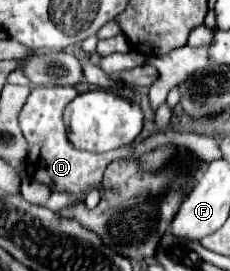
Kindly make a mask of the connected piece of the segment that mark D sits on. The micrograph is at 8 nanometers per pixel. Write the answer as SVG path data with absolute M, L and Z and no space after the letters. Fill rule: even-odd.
M32 87L32 93L20 113L20 127L24 131L26 141L30 143L28 151L28 173L34 175L40 183L48 185L52 191L70 191L78 195L76 203L86 199L88 185L100 185L104 169L120 157L132 153L132 145L120 147L110 153L86 153L76 151L66 137L66 127L62 121L62 111L66 103L70 103L78 95L74 87Z

